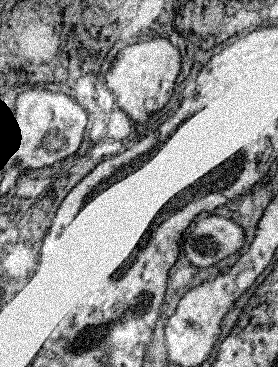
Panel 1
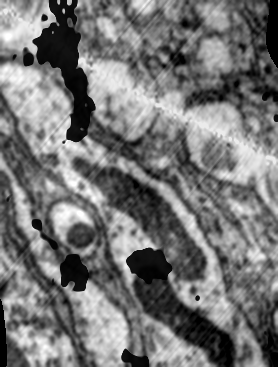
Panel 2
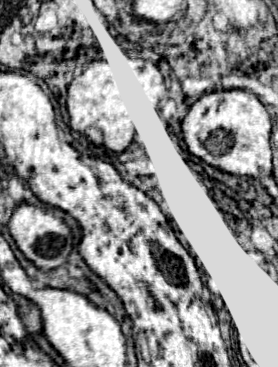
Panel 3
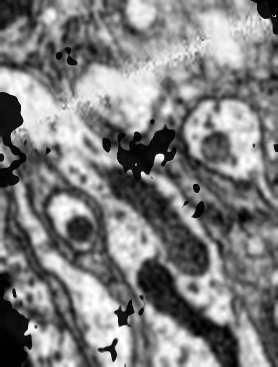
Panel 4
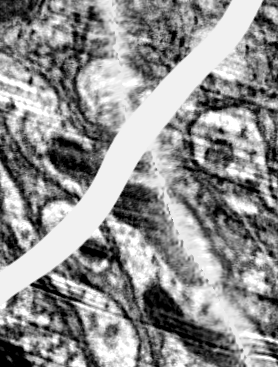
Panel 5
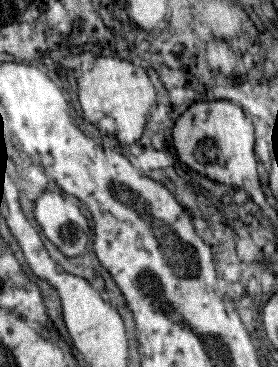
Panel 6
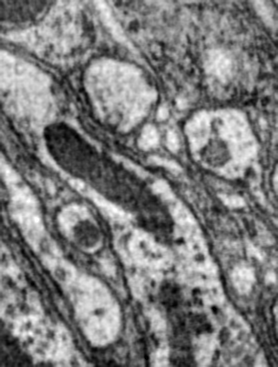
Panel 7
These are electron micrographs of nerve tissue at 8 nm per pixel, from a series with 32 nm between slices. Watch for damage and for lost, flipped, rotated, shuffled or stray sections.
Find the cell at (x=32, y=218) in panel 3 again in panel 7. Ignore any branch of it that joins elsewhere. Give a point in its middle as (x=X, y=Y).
(x=76, y=221)

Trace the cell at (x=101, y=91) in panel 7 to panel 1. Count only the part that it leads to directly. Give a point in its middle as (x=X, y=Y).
(x=149, y=69)

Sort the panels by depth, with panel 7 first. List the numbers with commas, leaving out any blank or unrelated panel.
7, 1, 5, 2, 4, 6, 3

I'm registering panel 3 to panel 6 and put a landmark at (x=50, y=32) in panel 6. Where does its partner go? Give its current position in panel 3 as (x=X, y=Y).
(x=41, y=38)

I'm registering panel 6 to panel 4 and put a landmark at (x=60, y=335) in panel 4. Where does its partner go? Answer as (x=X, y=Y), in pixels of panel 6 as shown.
(x=52, y=339)

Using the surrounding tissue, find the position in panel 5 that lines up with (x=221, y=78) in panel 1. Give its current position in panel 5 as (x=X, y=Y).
(x=34, y=97)

